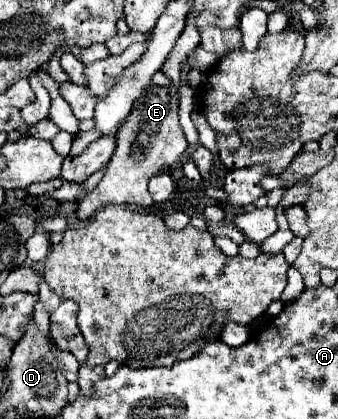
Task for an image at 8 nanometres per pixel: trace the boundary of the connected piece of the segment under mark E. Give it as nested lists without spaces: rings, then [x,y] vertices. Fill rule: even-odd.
[[[162,71],[156,73],[156,77],[152,77],[152,81],[146,85],[142,97],[136,99],[136,105],[132,109],[136,109],[136,115],[130,113],[130,121],[126,121],[126,125],[116,133],[116,151],[110,163],[106,165],[106,175],[96,185],[96,189],[80,201],[80,207],[76,211],[80,221],[90,219],[104,205],[112,203],[150,207],[154,201],[148,193],[148,179],[156,175],[160,169],[170,167],[174,161],[178,161],[188,147],[184,131],[178,123],[178,91]]]

